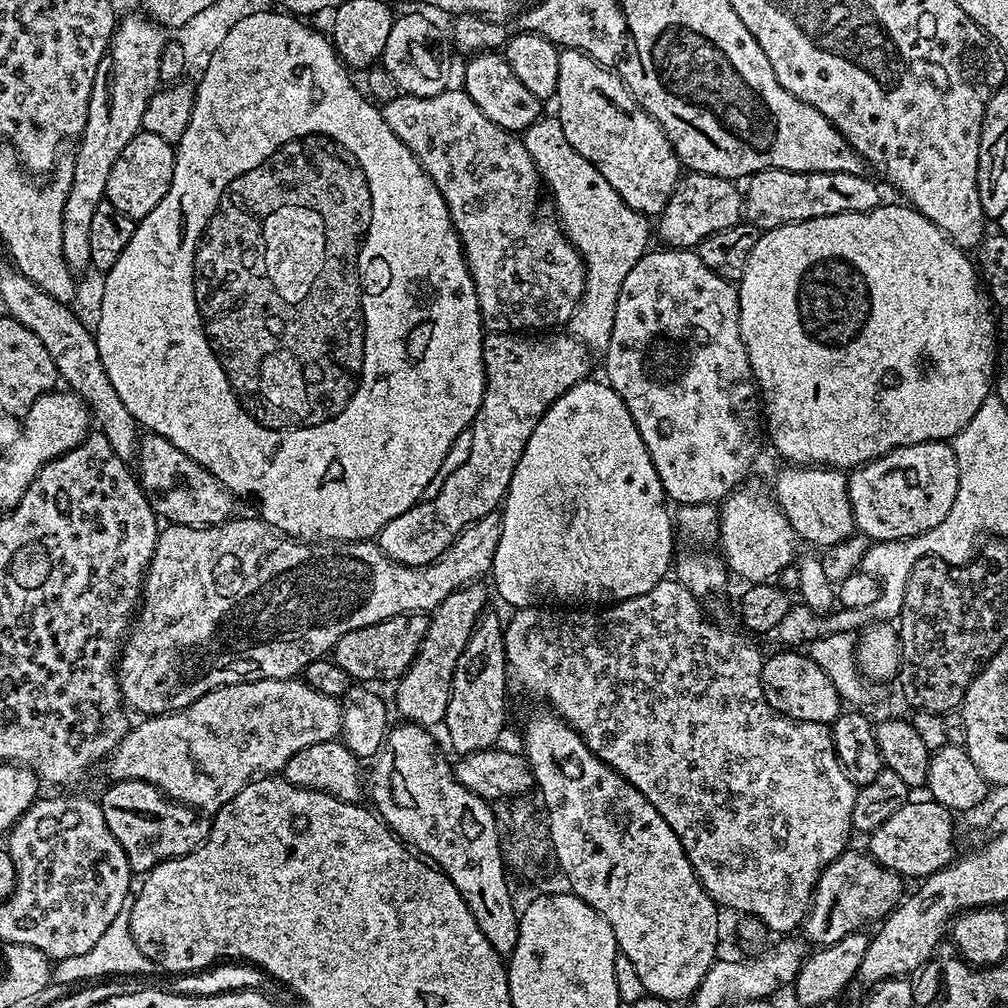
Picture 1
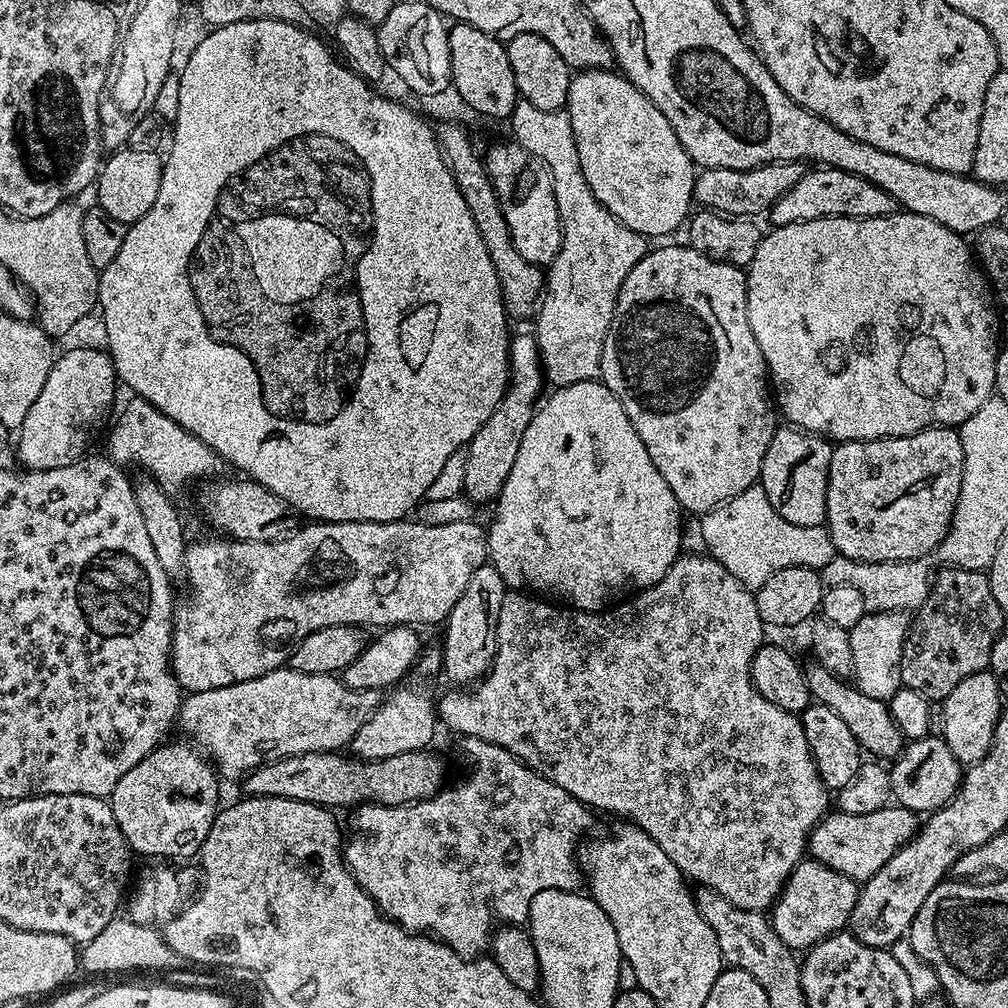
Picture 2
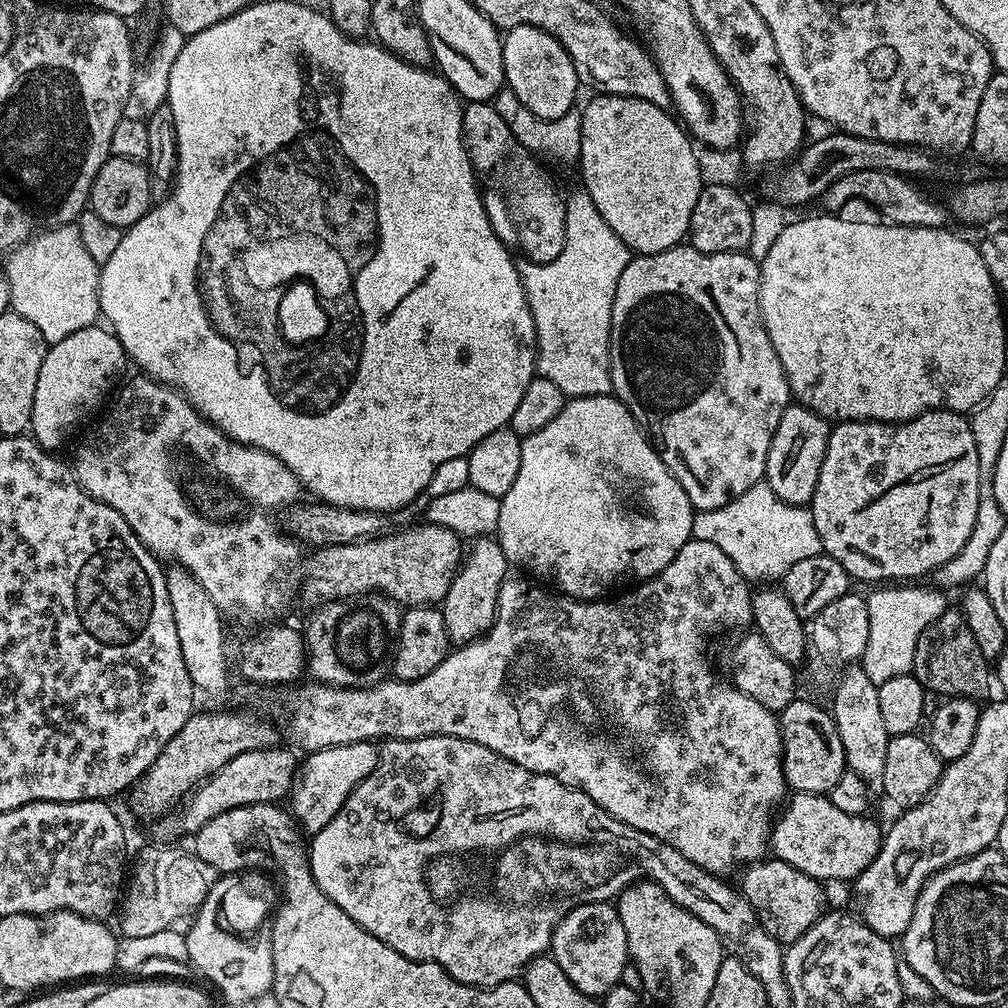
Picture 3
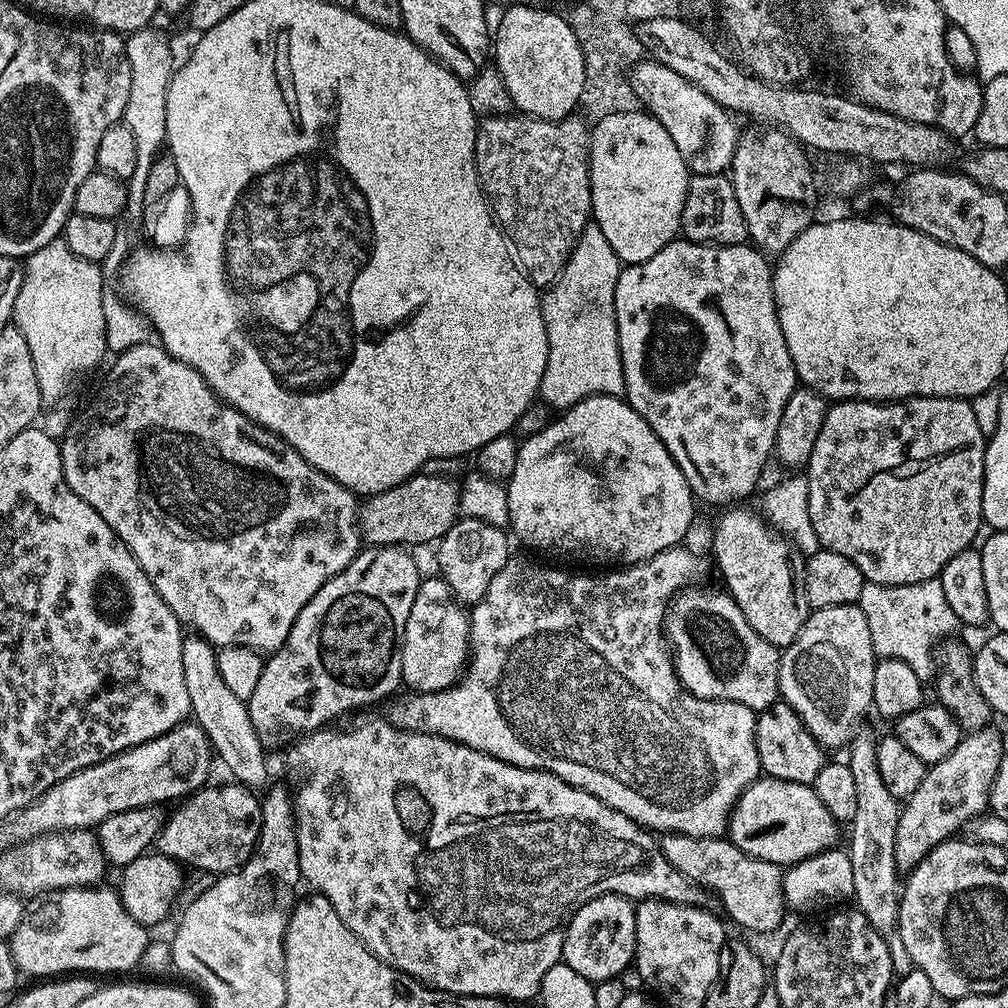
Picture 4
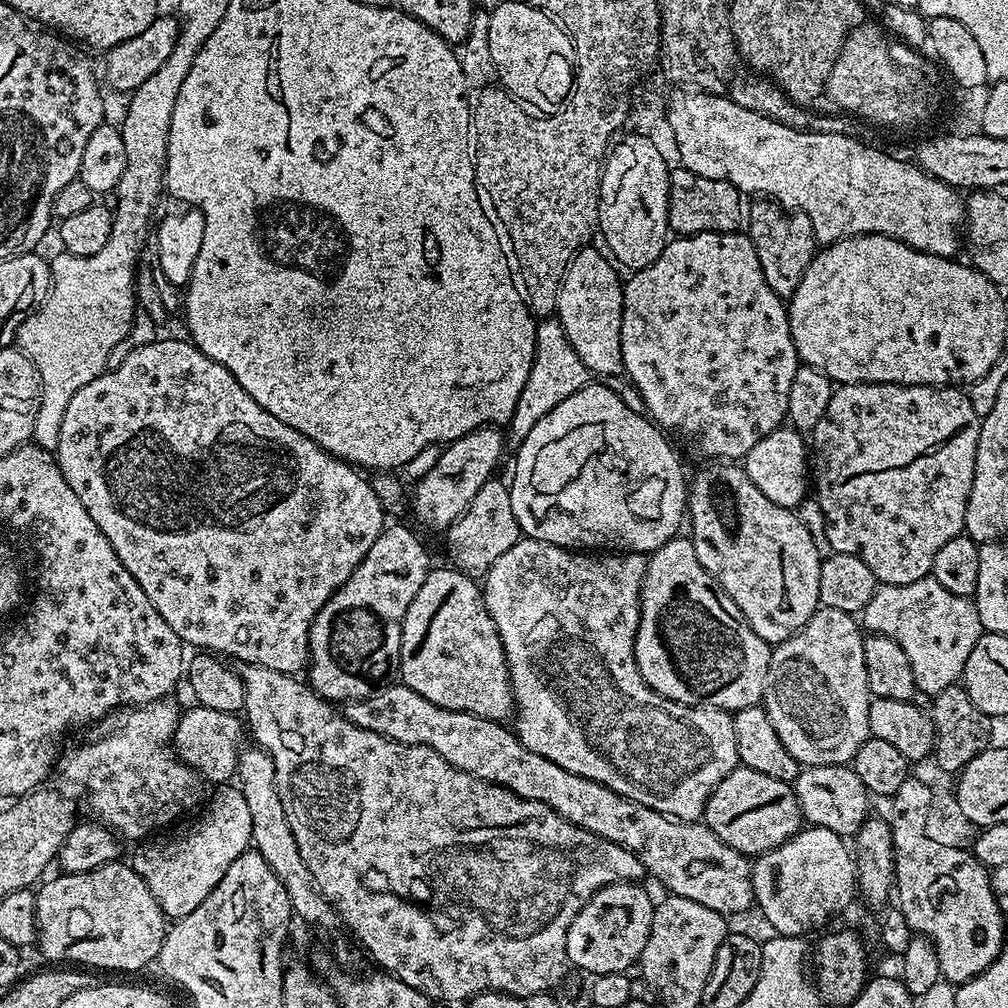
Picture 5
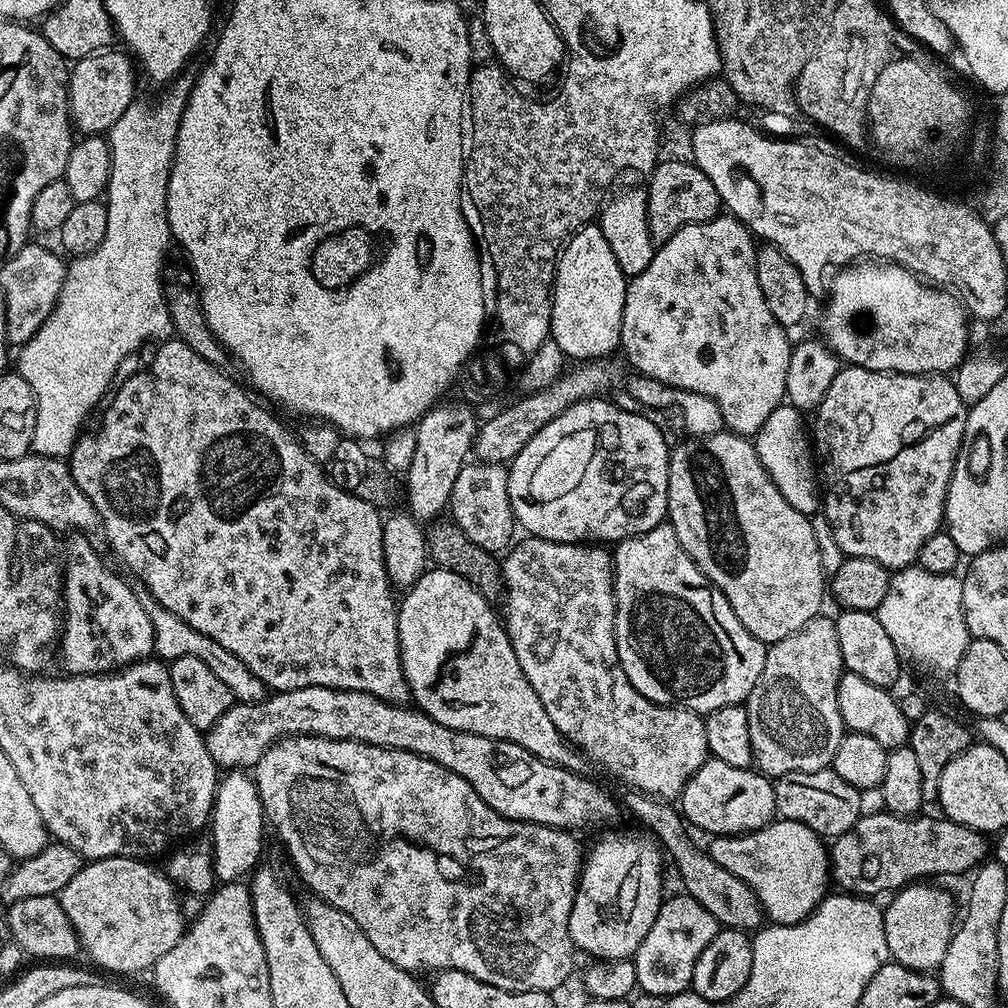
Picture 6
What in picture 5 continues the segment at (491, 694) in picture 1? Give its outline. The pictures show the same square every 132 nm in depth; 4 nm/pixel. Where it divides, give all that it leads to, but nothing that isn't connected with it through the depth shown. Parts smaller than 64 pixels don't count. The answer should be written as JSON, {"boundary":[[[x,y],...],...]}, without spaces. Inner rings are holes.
{"boundary":[[[499,478],[487,480],[474,494],[474,502],[446,529],[448,536],[448,556],[451,567],[457,572],[465,572],[473,578],[487,576],[490,566],[522,539],[518,522],[514,518],[514,506],[510,506],[509,485]]]}

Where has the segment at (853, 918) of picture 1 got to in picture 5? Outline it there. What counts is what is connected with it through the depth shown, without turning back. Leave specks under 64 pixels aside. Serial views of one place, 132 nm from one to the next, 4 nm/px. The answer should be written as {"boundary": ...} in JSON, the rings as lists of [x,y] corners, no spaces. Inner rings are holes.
{"boundary":[[[393,682],[382,691],[376,692],[370,698],[365,700],[354,700],[347,705],[348,709],[343,709],[342,715],[350,722],[354,722],[354,726],[358,726],[362,730],[370,730],[379,736],[385,736],[387,740],[394,742],[402,742],[403,744],[417,744],[418,746],[426,746],[430,750],[434,750],[438,754],[442,754],[442,758],[446,758],[446,762],[450,762],[450,766],[454,766],[458,770],[462,770],[466,774],[476,776],[480,780],[485,780],[491,784],[502,786],[506,790],[510,790],[514,794],[518,794],[523,800],[533,800],[534,802],[542,802],[546,806],[550,806],[550,810],[554,810],[562,818],[566,818],[574,826],[582,826],[582,830],[590,830],[590,834],[598,834],[602,838],[606,838],[610,842],[614,842],[618,846],[622,846],[626,850],[630,850],[642,862],[645,873],[649,877],[653,876],[662,887],[674,896],[685,896],[690,898],[690,902],[699,902],[701,906],[710,906],[710,910],[714,910],[718,915],[725,918],[733,918],[739,912],[744,912],[754,904],[754,886],[752,885],[752,860],[745,856],[744,853],[734,850],[730,846],[726,846],[726,842],[722,842],[722,838],[718,838],[718,834],[714,834],[714,830],[710,830],[707,824],[703,822],[689,822],[686,820],[674,820],[670,816],[664,816],[661,812],[650,810],[646,806],[642,806],[638,802],[634,802],[630,798],[626,798],[622,794],[618,794],[614,790],[610,790],[606,786],[602,786],[598,782],[594,782],[590,778],[582,778],[578,774],[570,774],[570,770],[562,770],[562,766],[558,766],[554,762],[550,762],[550,758],[542,758],[542,754],[534,754],[534,750],[526,750],[526,746],[522,746],[520,739],[516,737],[515,731],[511,727],[505,726],[503,723],[495,720],[487,720],[481,716],[475,716],[469,712],[459,712],[458,710],[446,710],[442,706],[434,706],[434,702],[430,702],[426,698],[422,698],[422,694],[418,694],[414,690],[410,690],[402,682]]]}

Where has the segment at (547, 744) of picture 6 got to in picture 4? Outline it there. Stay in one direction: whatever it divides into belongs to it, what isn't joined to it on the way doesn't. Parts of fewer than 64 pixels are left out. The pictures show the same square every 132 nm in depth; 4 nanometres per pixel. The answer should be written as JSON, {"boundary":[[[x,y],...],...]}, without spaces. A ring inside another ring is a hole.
{"boundary":[[[421,579],[402,642],[402,680],[417,692],[441,692],[452,687],[464,675],[470,655],[469,613],[444,579],[435,579]]]}

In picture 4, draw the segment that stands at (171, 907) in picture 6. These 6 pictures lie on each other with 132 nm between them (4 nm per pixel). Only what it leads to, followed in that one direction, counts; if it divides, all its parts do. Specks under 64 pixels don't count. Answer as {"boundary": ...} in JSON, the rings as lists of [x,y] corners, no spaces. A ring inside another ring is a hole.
{"boundary":[[[93,886],[90,888],[63,888],[57,892],[45,892],[35,898],[27,901],[24,909],[24,917],[18,926],[18,930],[14,930],[14,934],[10,938],[10,947],[12,949],[12,957],[16,963],[17,969],[21,973],[24,972],[28,976],[36,976],[32,978],[56,978],[61,974],[96,974],[92,972],[128,972],[132,967],[140,964],[142,954],[146,950],[146,946],[150,943],[149,929],[139,924],[126,912],[123,908],[123,902],[120,900],[119,891],[115,887],[104,888],[105,886]]]}

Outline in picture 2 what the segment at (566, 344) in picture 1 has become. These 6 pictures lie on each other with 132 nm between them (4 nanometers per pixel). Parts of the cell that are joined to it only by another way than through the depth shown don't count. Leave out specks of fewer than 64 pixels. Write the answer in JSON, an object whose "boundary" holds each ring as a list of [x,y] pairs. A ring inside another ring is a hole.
{"boundary":[[[531,331],[520,332],[517,336],[515,333],[508,342],[508,389],[504,392],[504,401],[496,407],[494,414],[490,414],[490,418],[486,418],[482,430],[478,430],[466,446],[469,458],[466,460],[463,495],[473,505],[495,501],[502,486],[506,486],[514,458],[518,458],[518,446],[522,446],[522,434],[526,434],[526,426],[530,426],[534,405],[541,399],[543,388],[546,388],[546,375],[535,335]]]}

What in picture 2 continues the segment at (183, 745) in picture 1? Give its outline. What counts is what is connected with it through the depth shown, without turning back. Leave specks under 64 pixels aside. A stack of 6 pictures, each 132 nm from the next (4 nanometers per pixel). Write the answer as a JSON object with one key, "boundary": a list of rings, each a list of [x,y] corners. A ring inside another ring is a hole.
{"boundary":[[[285,666],[275,668],[273,672],[267,672],[253,680],[222,686],[218,690],[202,690],[185,695],[180,705],[178,728],[186,735],[193,736],[188,738],[207,753],[217,773],[225,781],[239,781],[254,769],[271,764],[273,760],[280,760],[283,756],[335,752],[351,745],[354,734],[362,730],[362,726],[381,703],[380,692],[354,690],[346,686],[339,675],[326,672],[306,674],[299,672],[297,668]]]}

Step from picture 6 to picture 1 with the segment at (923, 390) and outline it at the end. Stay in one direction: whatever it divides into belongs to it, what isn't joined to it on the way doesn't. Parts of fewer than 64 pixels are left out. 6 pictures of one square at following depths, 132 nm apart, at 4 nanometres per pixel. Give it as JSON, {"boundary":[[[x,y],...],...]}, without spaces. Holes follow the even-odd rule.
{"boundary":[[[931,440],[896,448],[869,464],[851,469],[848,476],[850,506],[856,532],[877,540],[905,540],[938,526],[958,494],[958,458],[951,443]]]}

